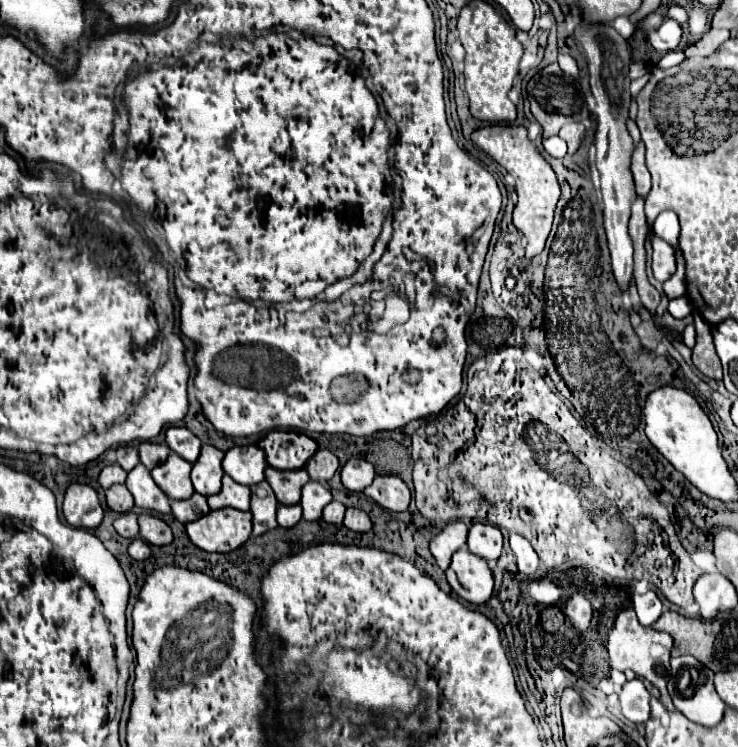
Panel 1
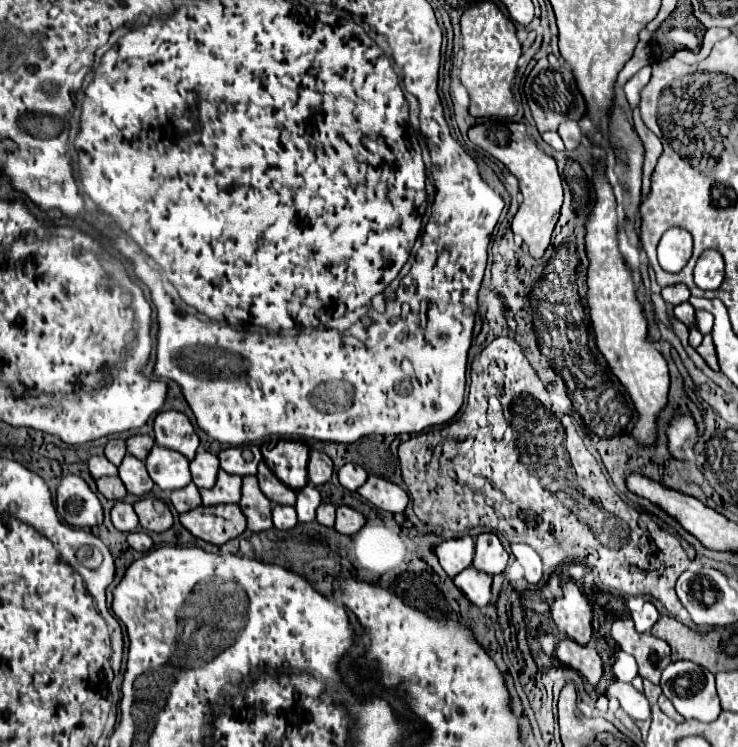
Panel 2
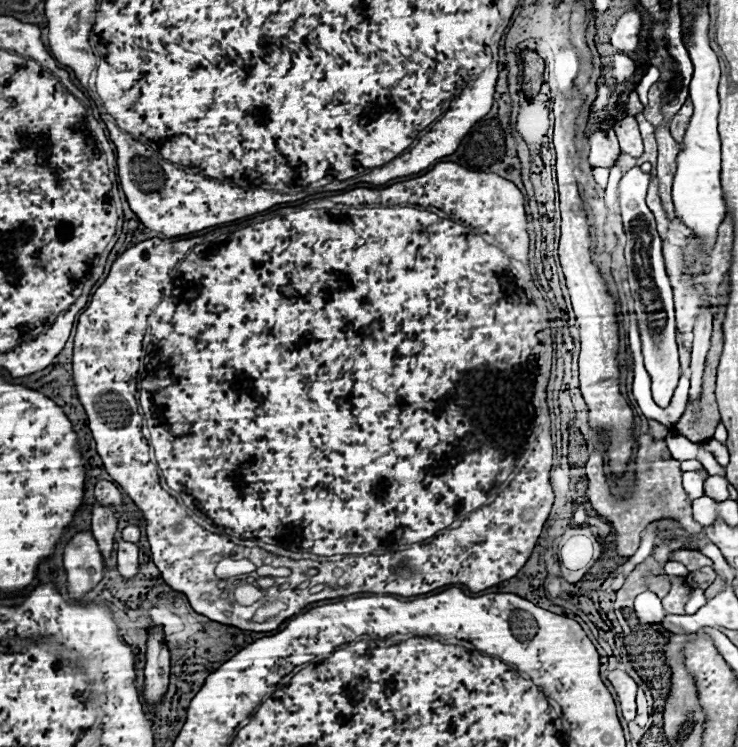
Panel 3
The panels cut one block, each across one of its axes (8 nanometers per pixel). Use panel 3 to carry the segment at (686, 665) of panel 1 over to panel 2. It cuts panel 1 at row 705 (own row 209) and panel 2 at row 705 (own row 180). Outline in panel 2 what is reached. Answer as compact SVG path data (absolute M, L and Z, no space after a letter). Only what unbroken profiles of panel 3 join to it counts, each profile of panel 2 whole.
M690 660L670 662L662 670L660 688L662 688L664 696L674 704L678 714L682 714L684 718L694 718L694 720L700 720L700 722L714 722L722 712L720 700L718 700L718 694L716 694L716 686L714 686L714 674L708 668L698 666Z

